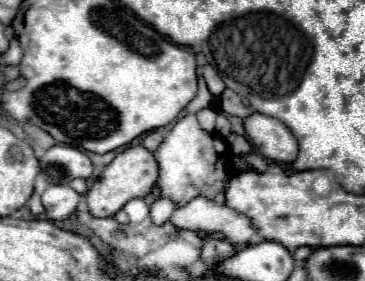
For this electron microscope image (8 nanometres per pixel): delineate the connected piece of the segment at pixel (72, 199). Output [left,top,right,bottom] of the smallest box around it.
[43,185,79,221]

